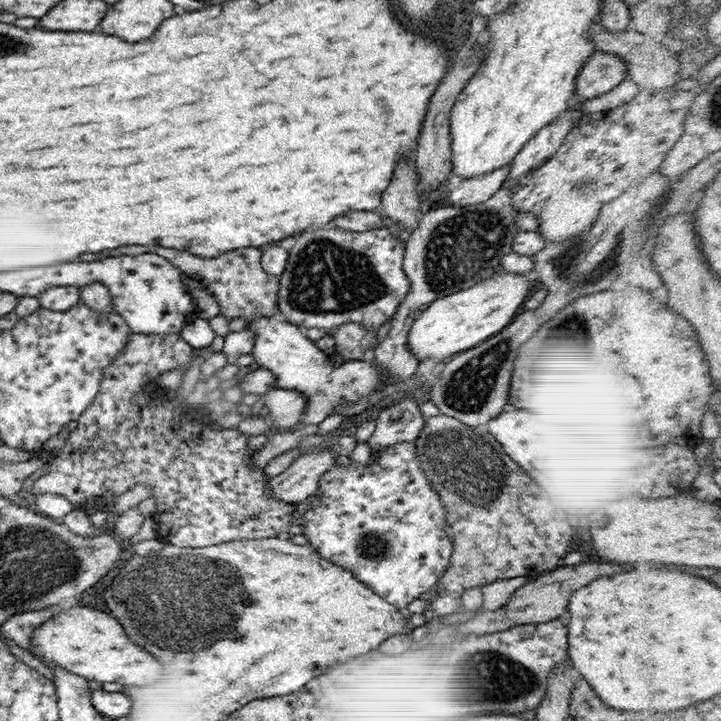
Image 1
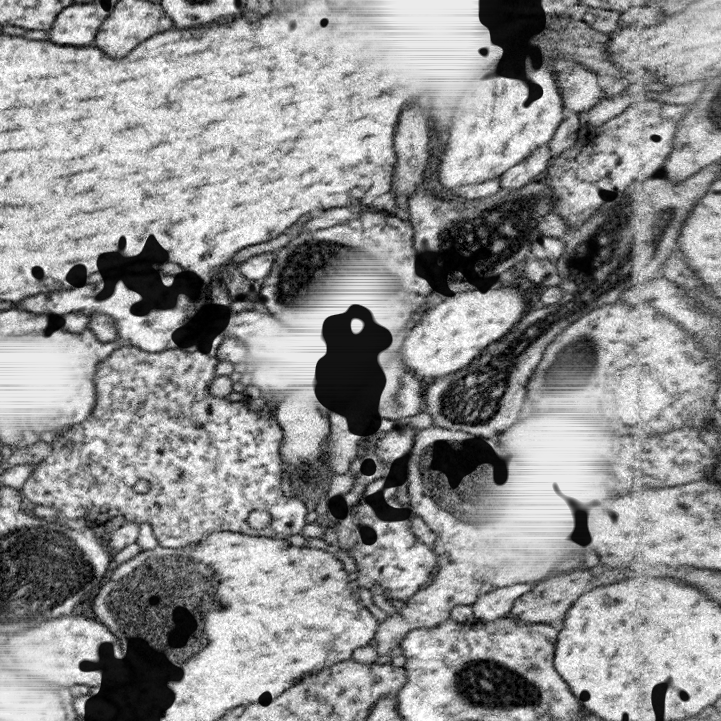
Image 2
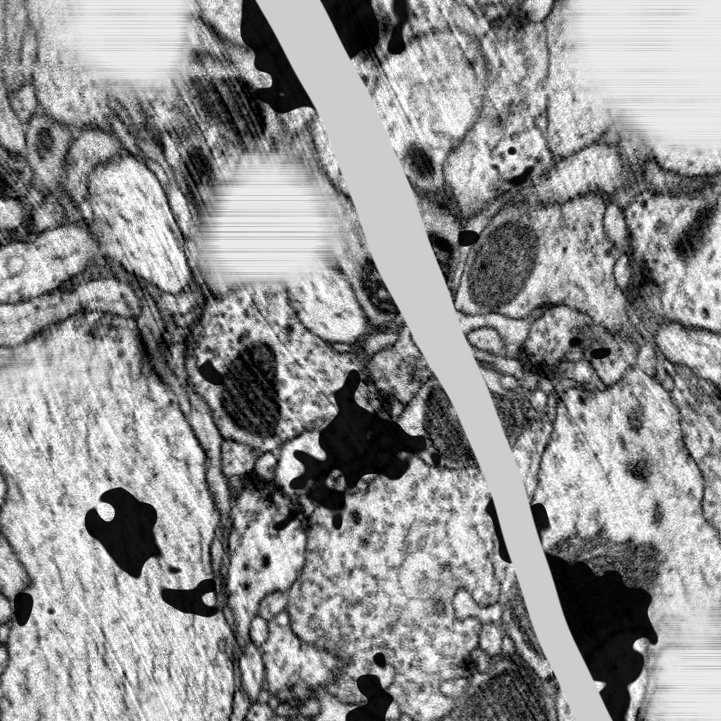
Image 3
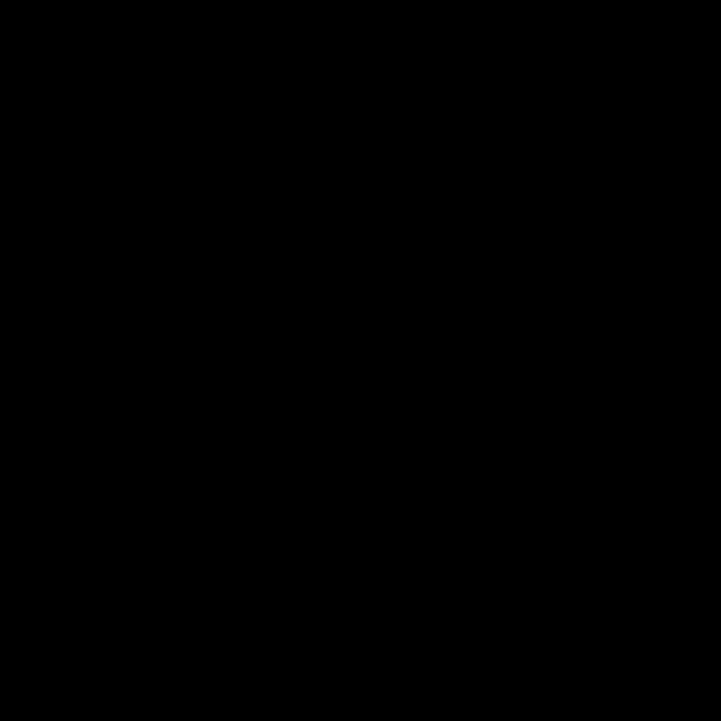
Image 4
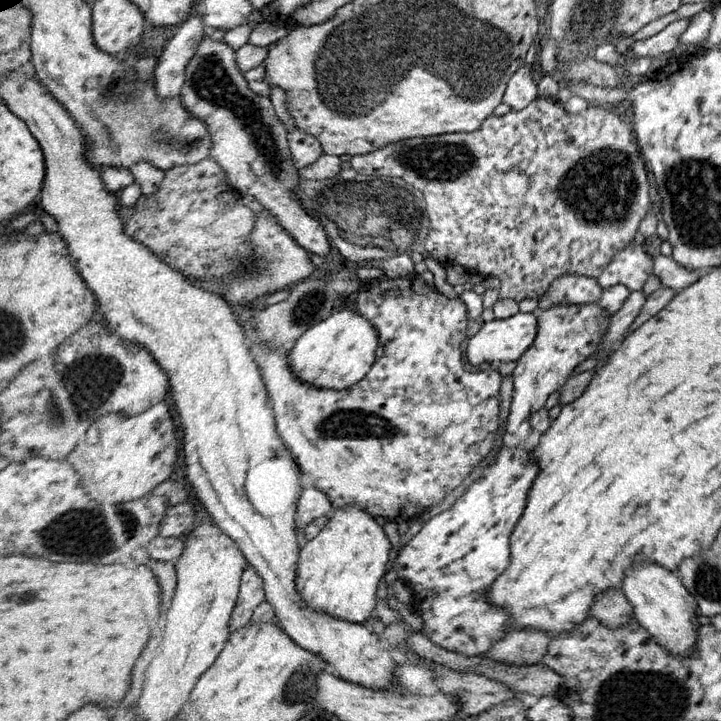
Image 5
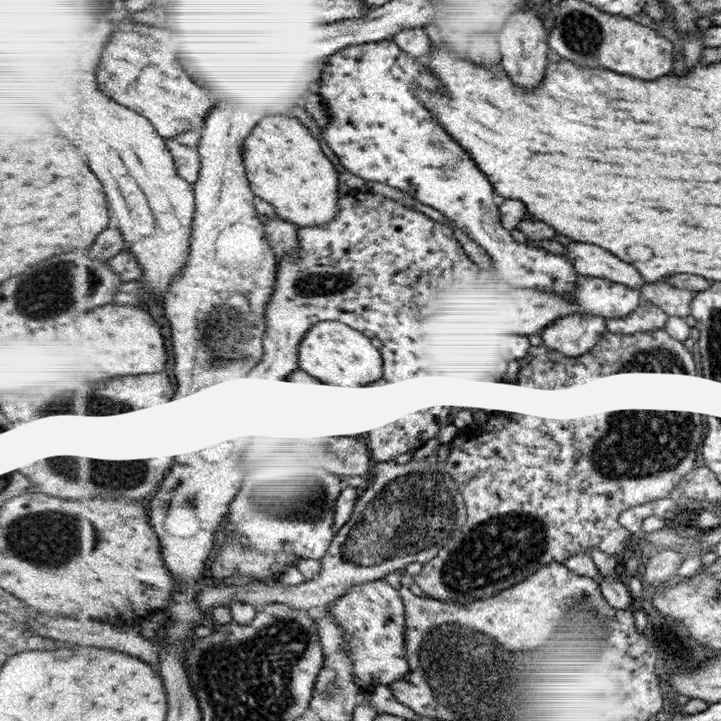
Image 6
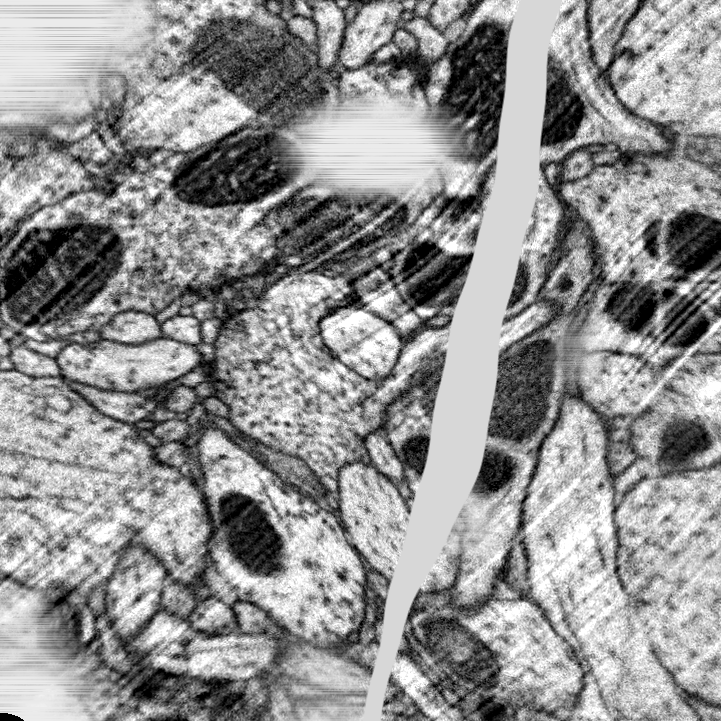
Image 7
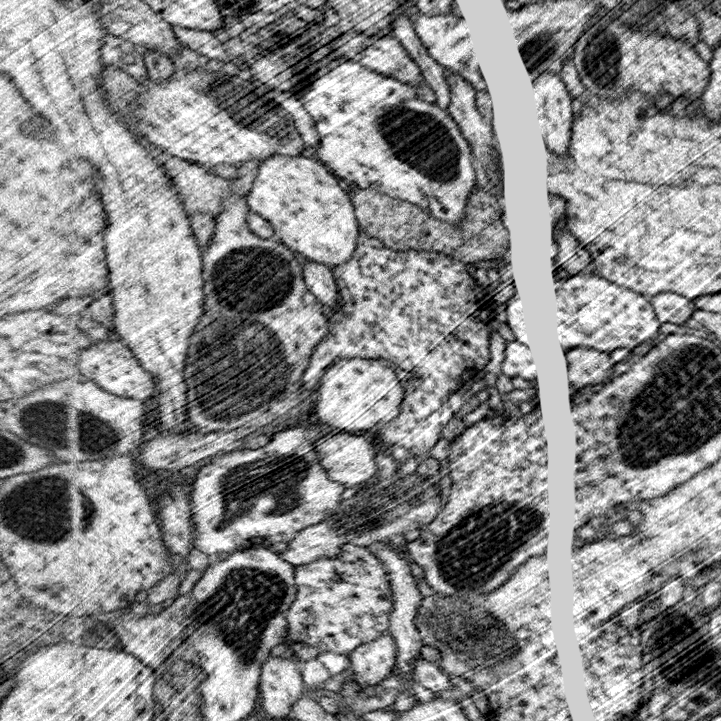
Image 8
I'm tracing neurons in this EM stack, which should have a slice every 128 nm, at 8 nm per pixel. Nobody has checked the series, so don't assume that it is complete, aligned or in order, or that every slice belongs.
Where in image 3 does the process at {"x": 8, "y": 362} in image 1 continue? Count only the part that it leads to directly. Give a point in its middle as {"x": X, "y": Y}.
{"x": 291, "y": 668}

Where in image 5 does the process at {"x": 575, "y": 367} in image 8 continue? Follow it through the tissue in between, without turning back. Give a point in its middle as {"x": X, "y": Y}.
{"x": 570, "y": 289}

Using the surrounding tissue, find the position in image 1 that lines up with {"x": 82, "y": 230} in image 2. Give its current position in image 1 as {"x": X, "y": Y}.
{"x": 83, "y": 208}

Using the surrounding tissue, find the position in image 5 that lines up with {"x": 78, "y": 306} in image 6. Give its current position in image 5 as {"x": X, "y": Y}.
{"x": 106, "y": 508}

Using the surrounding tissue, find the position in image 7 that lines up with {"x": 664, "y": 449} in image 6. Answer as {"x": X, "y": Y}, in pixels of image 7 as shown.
{"x": 41, "y": 250}

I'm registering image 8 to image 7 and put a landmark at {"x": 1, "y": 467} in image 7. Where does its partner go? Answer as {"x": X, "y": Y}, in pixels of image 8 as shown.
{"x": 683, "y": 183}

